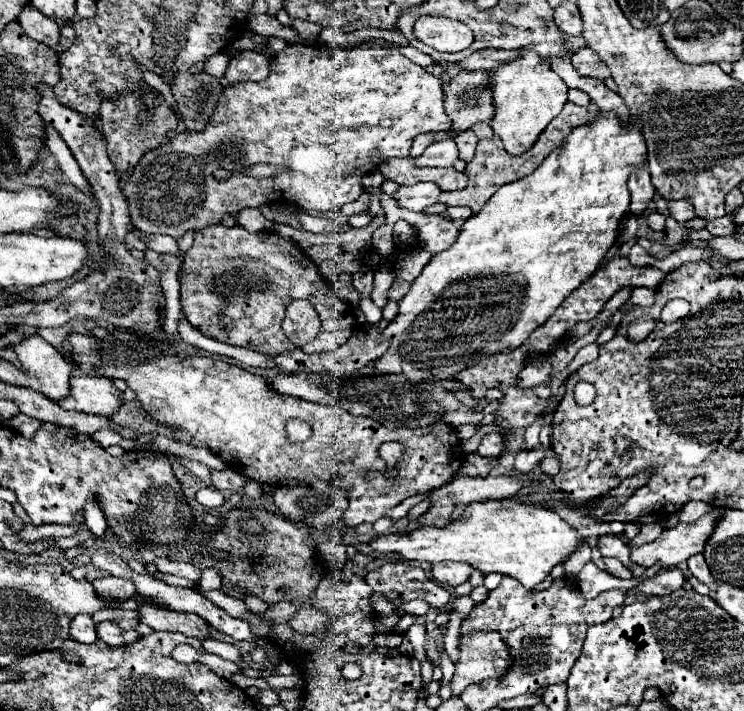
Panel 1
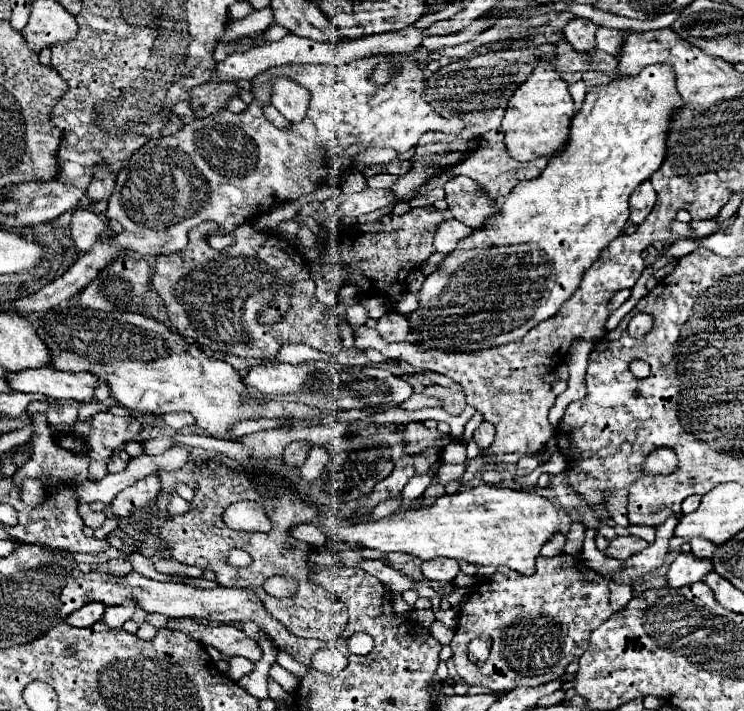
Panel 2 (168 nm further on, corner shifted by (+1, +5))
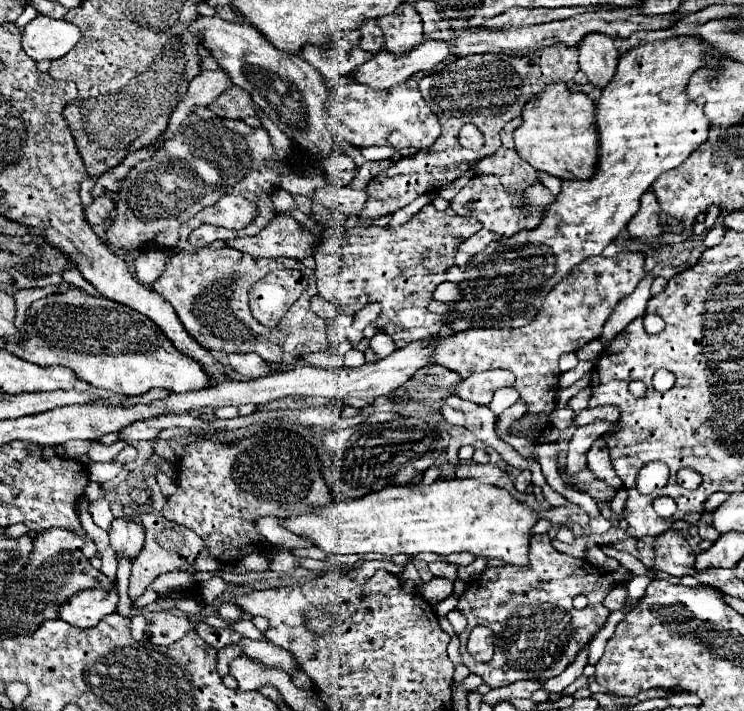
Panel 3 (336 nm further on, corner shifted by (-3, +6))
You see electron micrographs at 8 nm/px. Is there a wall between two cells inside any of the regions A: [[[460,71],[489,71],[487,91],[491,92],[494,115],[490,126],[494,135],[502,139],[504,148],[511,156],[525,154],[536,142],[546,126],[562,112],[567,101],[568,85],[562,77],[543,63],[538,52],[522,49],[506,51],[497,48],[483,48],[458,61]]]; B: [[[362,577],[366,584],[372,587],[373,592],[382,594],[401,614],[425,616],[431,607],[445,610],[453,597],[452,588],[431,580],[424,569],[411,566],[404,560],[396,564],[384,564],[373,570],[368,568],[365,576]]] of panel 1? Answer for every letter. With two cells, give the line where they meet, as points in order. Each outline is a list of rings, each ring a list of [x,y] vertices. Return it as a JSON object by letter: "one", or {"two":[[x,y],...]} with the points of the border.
{"A":{"two":[[520,52],[513,59],[504,60],[489,71]]},"B":{"two":[[431,606],[422,599],[411,599],[395,607]]}}

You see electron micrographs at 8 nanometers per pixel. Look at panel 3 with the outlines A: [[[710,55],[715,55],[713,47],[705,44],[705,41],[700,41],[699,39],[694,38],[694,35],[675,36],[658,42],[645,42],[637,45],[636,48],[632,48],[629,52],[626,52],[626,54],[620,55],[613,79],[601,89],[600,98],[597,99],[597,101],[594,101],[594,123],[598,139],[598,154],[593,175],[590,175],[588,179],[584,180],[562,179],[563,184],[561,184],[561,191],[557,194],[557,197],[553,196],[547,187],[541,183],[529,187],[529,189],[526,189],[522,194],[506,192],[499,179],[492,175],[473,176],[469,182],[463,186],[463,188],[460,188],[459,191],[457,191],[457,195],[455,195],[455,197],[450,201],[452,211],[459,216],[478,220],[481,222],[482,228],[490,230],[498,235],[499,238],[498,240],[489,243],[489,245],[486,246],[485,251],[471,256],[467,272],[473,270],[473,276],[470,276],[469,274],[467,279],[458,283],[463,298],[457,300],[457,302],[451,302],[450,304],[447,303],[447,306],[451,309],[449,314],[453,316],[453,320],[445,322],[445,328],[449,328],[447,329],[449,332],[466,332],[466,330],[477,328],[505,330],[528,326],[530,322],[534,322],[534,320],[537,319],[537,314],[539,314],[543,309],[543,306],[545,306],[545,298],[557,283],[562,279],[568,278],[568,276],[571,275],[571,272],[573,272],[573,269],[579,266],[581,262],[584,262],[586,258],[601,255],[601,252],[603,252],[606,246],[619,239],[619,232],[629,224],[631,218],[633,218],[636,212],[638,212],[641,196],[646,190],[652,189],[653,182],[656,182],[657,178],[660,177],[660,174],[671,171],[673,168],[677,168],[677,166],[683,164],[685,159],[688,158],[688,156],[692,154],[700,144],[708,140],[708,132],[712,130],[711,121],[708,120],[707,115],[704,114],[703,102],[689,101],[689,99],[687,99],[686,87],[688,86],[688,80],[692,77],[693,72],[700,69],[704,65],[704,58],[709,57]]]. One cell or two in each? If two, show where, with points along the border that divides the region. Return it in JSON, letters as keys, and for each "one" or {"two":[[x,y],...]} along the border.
{"A":{"two":[[556,197],[543,208],[536,225],[529,229],[521,229],[508,237],[499,238]]}}

